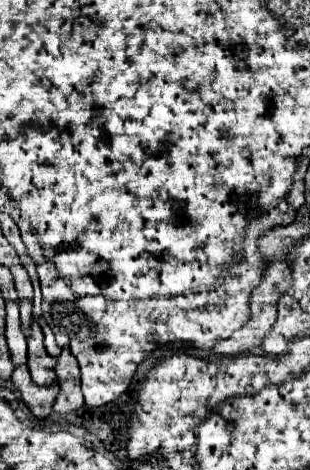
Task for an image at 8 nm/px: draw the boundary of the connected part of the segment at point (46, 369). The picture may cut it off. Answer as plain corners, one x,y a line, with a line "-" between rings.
32,321
32,337
28,339
28,369
32,375
32,381
36,385
52,385
56,383
54,373
56,359
50,357
44,349
44,335
36,321

